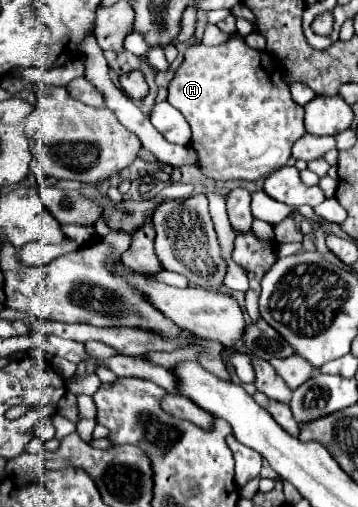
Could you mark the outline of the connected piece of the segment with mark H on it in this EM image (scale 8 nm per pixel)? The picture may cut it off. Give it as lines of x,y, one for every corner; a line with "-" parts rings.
234,34
218,46
192,44
184,52
184,62
178,66
170,86
168,102
178,108
192,128
190,146
198,156
198,168
212,180
258,180
282,168
290,158
292,144
306,134
302,118
304,108
290,98
284,84
284,70
264,50
250,48
244,36

